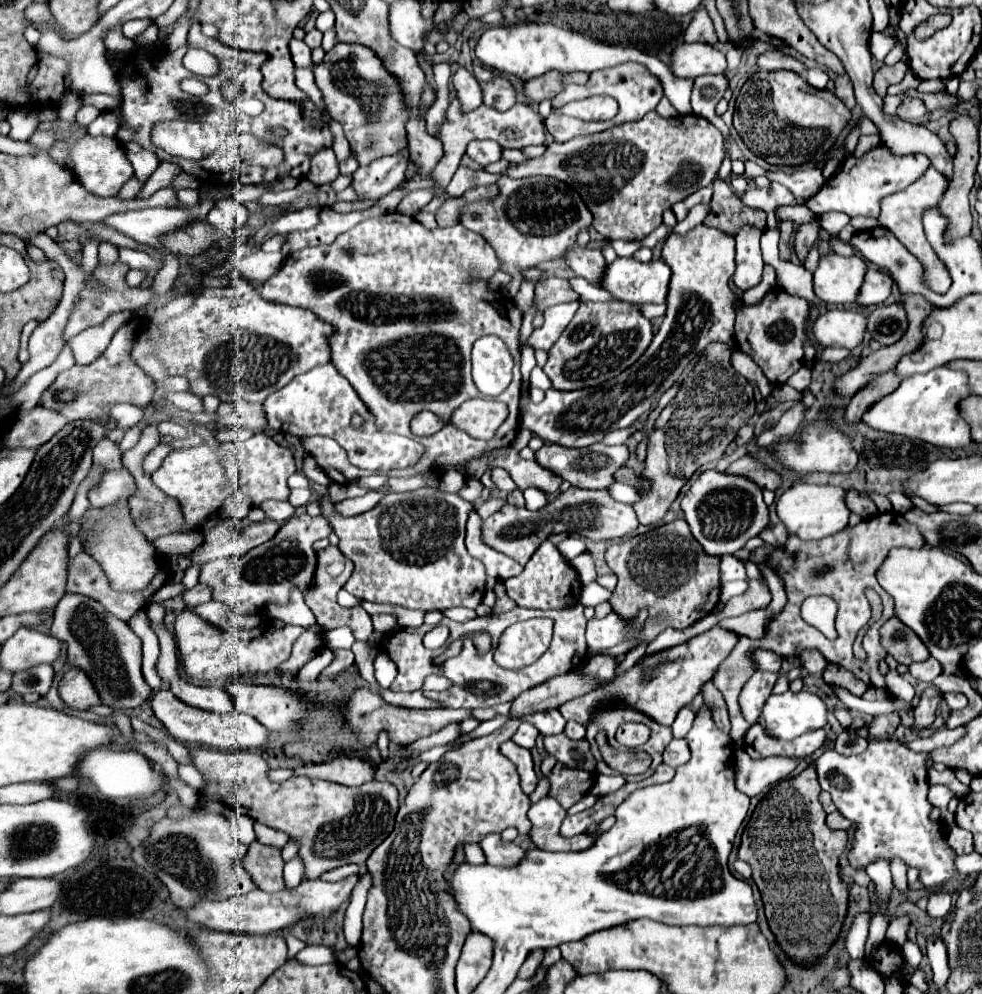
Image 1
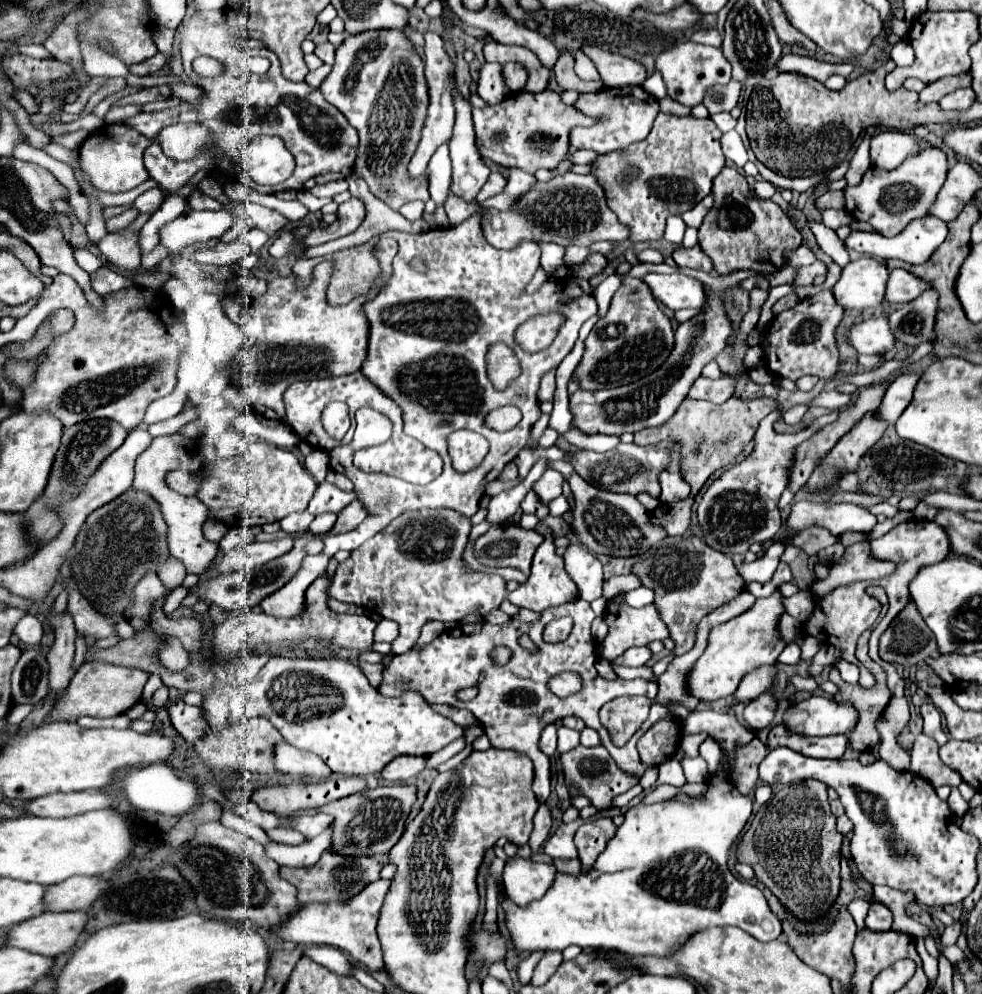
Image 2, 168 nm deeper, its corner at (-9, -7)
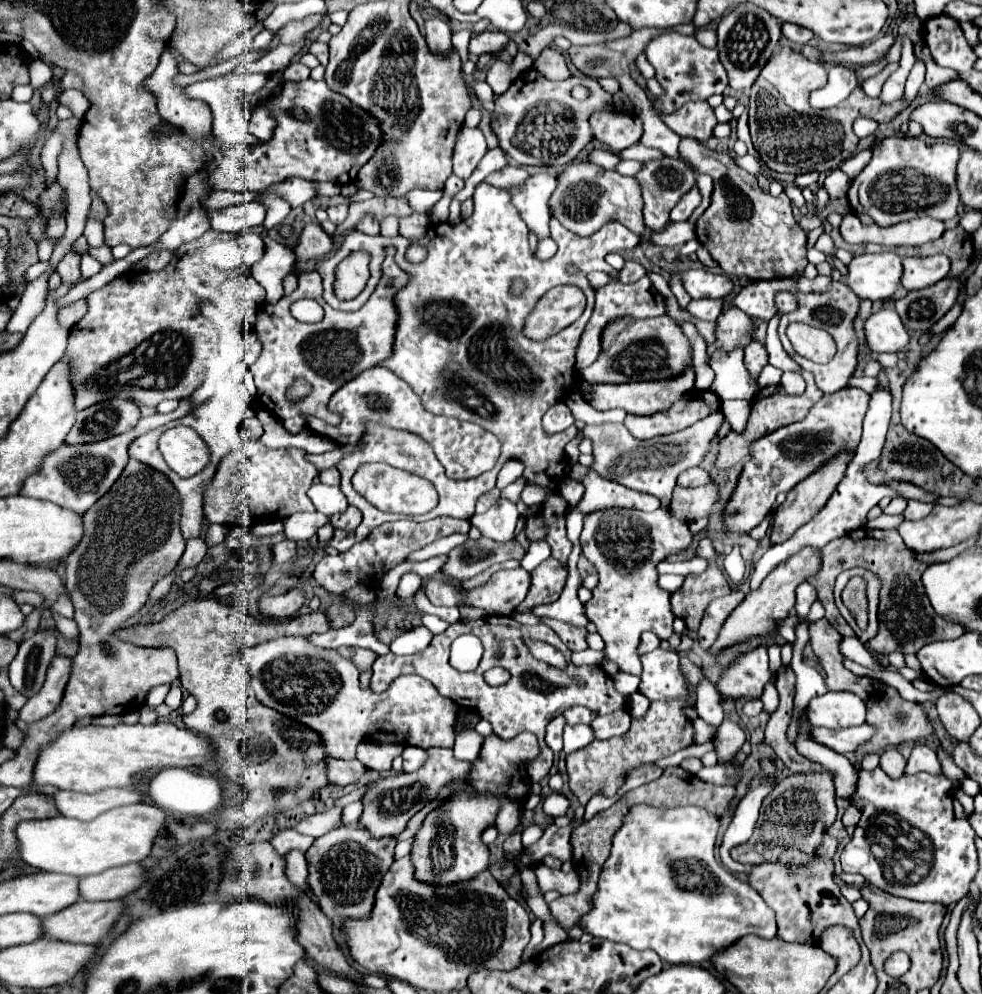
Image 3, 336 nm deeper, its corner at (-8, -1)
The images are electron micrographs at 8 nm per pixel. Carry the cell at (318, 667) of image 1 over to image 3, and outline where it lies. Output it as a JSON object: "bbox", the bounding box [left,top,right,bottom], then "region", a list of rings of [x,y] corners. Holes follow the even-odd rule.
{"bbox":[391,627,433,655],"region":[[[413,627],[405,633],[401,633],[393,643],[391,643],[391,651],[395,655],[411,655],[411,653],[417,653],[417,651],[423,651],[429,643],[431,643],[433,635],[423,627]]]}

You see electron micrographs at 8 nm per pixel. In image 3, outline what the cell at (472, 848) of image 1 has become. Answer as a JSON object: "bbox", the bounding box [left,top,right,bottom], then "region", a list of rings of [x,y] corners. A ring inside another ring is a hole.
{"bbox":[495,797,519,833],"region":[[[507,797],[499,799],[499,813],[497,813],[497,819],[495,819],[495,825],[497,829],[501,829],[503,833],[511,833],[513,827],[519,823],[519,803],[513,803],[509,801]]]}

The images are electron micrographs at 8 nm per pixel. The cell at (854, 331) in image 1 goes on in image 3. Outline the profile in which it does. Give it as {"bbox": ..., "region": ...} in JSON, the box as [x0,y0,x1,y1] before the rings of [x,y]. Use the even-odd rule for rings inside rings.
{"bbox":[865,309,909,353],"region":[[[883,309],[865,321],[865,339],[873,353],[897,353],[907,347],[909,333],[893,309]]]}

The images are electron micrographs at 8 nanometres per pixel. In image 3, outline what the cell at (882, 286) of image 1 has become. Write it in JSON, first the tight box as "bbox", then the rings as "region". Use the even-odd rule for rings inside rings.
{"bbox":[901,255,951,291],"region":[[[943,255],[931,257],[903,257],[903,279],[901,285],[907,291],[923,289],[945,279],[949,273],[951,261]]]}

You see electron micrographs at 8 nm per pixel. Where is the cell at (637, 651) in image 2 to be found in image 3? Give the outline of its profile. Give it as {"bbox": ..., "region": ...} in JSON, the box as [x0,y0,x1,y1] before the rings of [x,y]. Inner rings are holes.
{"bbox":[639,633,661,655],"region":[[[643,633],[641,635],[641,643],[639,643],[639,655],[643,655],[643,653],[647,653],[647,651],[653,651],[653,649],[657,649],[661,645],[661,639],[655,635],[655,633]]]}

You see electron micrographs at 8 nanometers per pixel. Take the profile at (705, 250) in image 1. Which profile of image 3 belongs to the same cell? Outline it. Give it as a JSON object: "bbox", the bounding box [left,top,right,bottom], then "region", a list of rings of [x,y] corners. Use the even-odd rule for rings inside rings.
{"bbox":[589,369,695,415],"region":[[[689,369],[681,377],[675,377],[675,379],[669,379],[669,381],[643,381],[643,383],[623,383],[623,385],[591,385],[589,387],[589,399],[591,399],[591,405],[599,411],[623,407],[627,413],[633,413],[633,415],[653,415],[657,411],[667,409],[673,401],[683,397],[683,393],[691,391],[693,389],[693,379],[695,379],[695,375]]]}

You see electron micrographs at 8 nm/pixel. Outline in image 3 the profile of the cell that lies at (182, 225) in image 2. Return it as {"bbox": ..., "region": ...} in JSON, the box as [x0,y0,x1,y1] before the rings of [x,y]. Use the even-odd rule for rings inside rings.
{"bbox":[209,203,267,233],"region":[[[241,203],[221,211],[209,211],[211,227],[217,231],[241,233],[253,229],[265,221],[267,207],[263,203]]]}

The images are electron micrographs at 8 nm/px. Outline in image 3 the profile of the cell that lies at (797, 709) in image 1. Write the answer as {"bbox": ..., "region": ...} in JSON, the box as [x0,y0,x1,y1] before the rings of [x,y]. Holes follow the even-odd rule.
{"bbox":[807,691,867,729],"region":[[[831,691],[821,697],[815,697],[807,707],[807,715],[813,727],[843,729],[843,727],[863,725],[867,715],[867,705],[855,693]]]}

